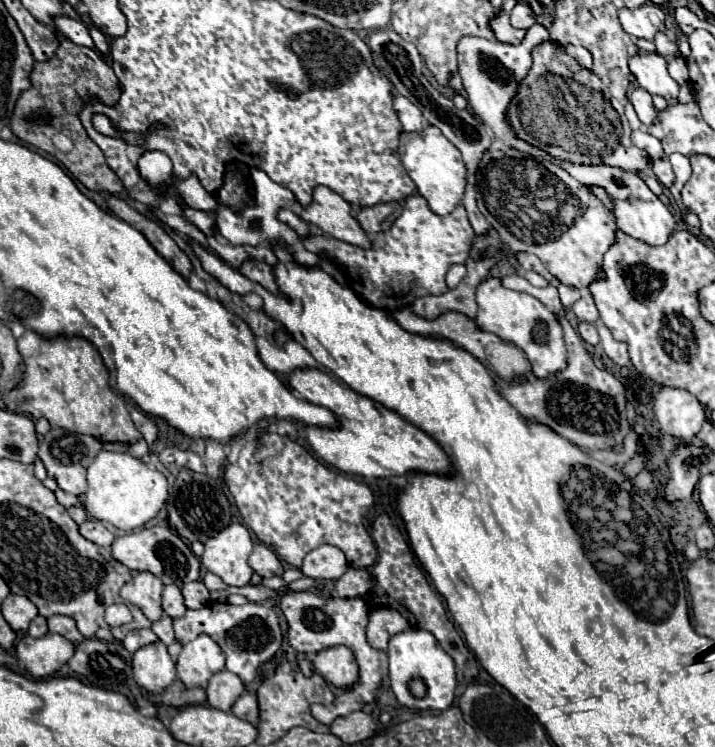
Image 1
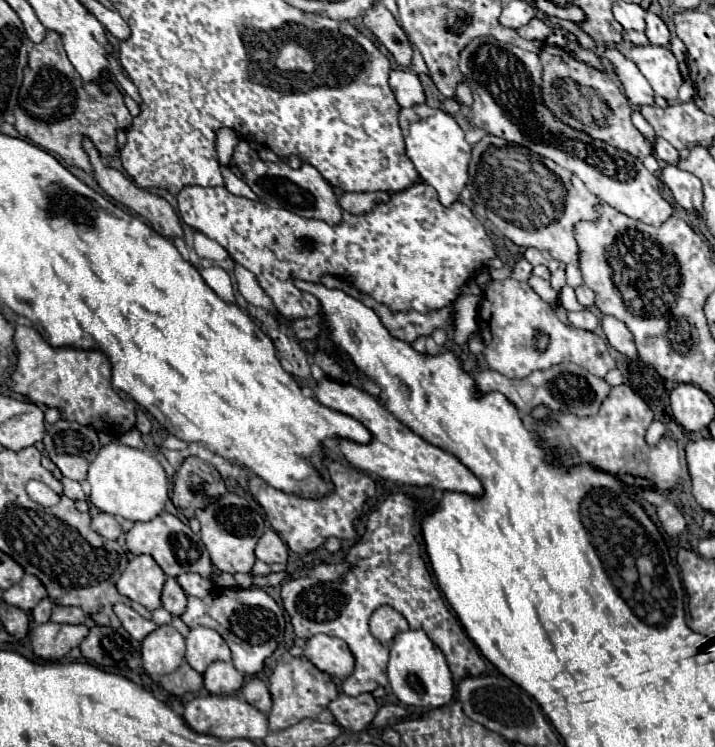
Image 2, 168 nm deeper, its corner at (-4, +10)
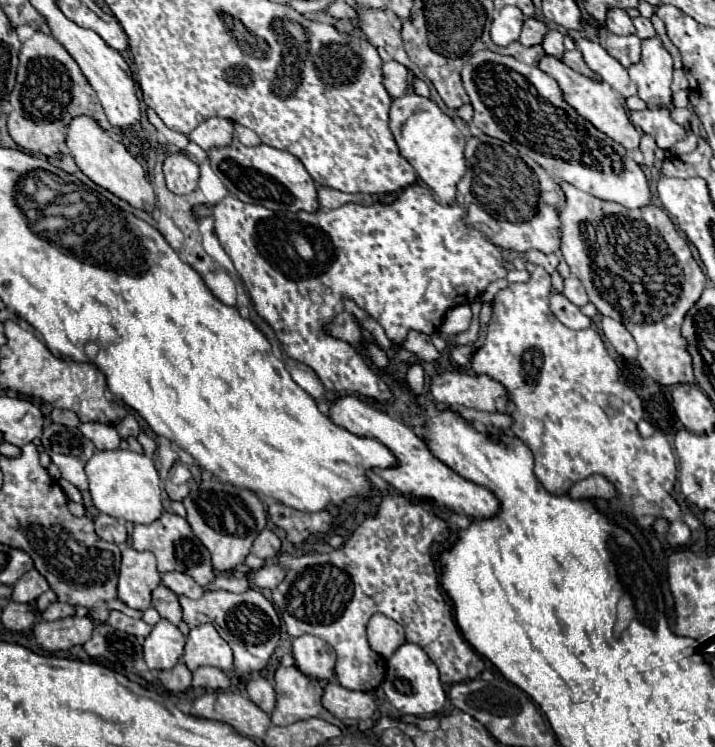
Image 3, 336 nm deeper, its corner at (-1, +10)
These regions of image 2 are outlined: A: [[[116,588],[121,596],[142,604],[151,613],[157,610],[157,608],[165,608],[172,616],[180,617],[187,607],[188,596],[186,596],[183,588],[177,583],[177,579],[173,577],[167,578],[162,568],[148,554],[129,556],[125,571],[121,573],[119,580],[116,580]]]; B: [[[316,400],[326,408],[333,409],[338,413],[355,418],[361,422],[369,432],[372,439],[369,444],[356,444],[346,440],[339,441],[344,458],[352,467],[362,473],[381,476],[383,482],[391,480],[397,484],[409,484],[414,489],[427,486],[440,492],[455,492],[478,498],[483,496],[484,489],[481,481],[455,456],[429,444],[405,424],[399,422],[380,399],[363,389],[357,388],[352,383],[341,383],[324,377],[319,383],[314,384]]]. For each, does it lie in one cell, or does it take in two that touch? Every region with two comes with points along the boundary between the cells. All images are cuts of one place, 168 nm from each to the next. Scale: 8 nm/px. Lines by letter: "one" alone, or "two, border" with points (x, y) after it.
A: two, border (167, 578), (162, 585), (160, 593), (162, 607)
B: one

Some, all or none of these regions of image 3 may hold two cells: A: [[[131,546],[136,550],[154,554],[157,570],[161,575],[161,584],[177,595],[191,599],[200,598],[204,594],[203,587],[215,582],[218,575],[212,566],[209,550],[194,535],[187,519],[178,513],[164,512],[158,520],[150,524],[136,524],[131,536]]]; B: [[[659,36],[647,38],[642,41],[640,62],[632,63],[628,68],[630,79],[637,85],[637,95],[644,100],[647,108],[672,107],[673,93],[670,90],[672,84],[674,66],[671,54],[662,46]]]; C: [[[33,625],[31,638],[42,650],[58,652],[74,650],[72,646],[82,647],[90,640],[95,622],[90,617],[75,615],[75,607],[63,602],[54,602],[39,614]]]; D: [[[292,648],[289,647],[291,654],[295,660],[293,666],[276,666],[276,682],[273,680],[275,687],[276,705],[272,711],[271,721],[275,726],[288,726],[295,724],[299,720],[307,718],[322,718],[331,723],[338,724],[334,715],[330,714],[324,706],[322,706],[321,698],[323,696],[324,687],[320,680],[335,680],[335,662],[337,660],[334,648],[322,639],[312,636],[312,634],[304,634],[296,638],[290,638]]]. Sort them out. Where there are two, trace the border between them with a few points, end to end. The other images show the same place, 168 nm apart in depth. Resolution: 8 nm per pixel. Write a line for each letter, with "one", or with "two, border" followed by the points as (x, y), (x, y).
A: two, border (161, 575), (166, 571), (181, 571), (187, 573), (202, 587)
B: one
C: two, border (75, 615), (52, 620), (40, 619)
D: two, border (294, 665), (304, 674), (319, 680)

